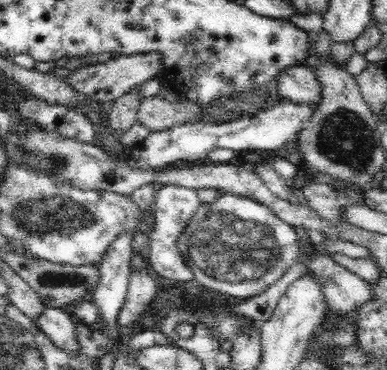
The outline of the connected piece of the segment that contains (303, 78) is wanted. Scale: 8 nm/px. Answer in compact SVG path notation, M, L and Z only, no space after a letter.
M309 66L285 68L277 76L280 99L296 104L319 105L322 98L322 85L316 72Z

